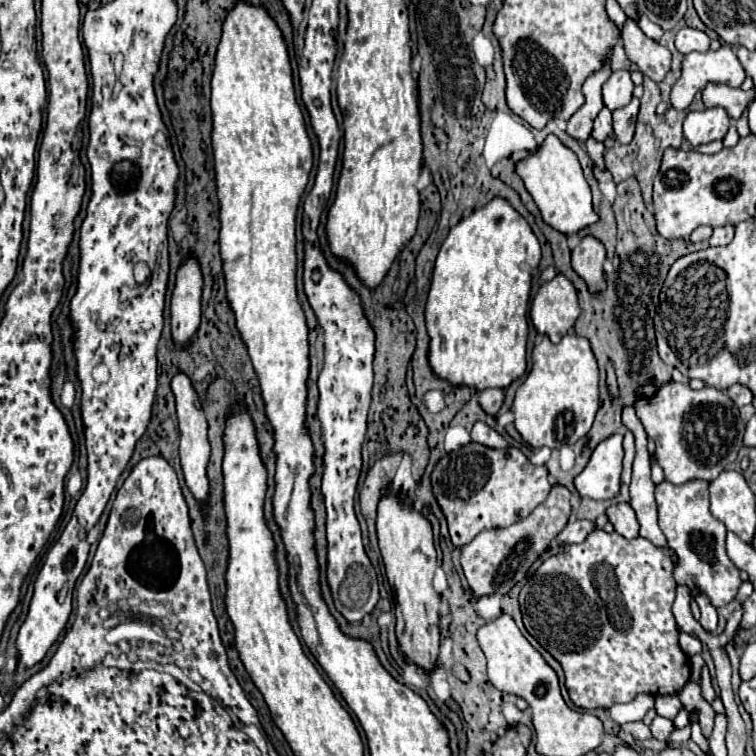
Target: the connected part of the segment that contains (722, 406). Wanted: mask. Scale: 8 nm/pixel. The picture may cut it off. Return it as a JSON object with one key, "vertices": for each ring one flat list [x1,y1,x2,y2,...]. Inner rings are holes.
{"vertices":[[668,381,668,385,660,385,656,397,636,397,634,409,648,437,656,443,658,465,664,469,666,481,674,485,690,479,716,479,742,447,744,421,734,401,720,389,704,387,702,391,694,391,688,383]]}

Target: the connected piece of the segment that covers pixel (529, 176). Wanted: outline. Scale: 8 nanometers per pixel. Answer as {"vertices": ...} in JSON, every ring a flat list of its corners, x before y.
{"vertices":[[548,135,532,153,528,153,528,157,520,159,516,163,516,173,520,173,520,179,538,205,544,223,548,223,556,231,578,233,582,227,598,221,598,215,592,209,590,185,582,175,582,167,574,151,562,145,556,135]]}

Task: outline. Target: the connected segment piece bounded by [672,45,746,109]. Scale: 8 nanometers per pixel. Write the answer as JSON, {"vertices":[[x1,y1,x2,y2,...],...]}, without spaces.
{"vertices":[[722,45,718,51,688,53,682,61,682,77,672,89,672,105,686,109,694,93,702,91,706,83,724,83,740,87,746,73,730,45]]}

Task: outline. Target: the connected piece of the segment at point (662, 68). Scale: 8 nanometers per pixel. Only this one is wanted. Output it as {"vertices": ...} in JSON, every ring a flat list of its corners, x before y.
{"vertices":[[630,17,626,19,622,29,622,41,628,59,636,63,638,69,650,79,662,81,662,77,670,71,670,51,654,39,648,39]]}

